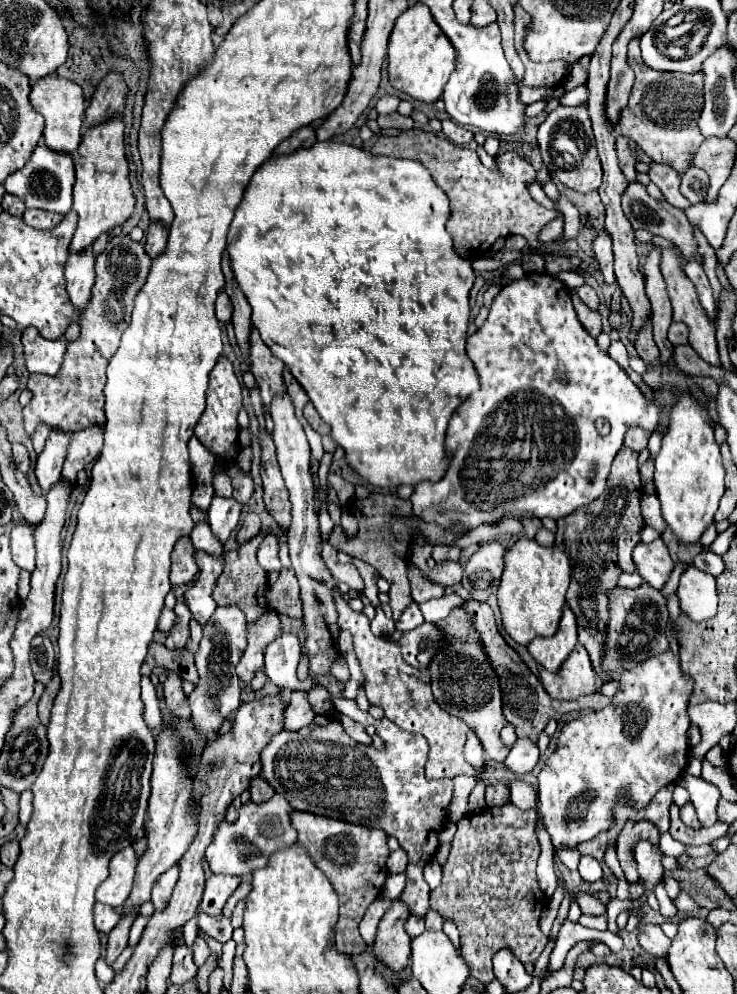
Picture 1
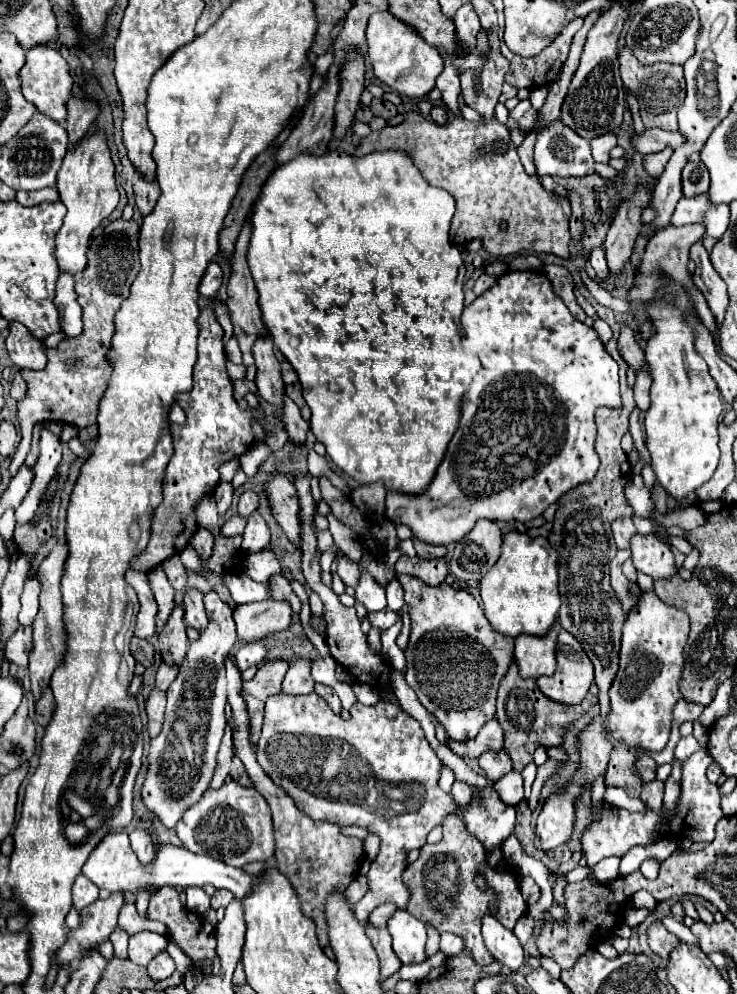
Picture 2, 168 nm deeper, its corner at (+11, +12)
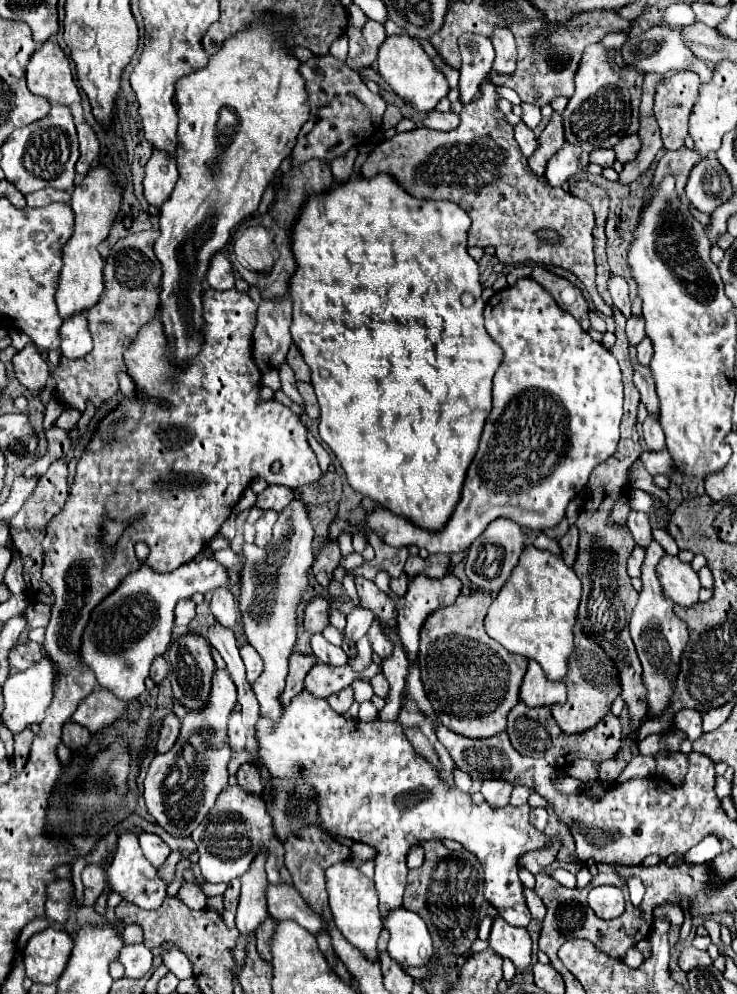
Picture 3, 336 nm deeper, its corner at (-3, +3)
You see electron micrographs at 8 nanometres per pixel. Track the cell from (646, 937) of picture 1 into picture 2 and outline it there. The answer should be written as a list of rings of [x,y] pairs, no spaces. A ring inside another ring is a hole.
[[[656,922],[656,924],[652,924],[652,926],[648,928],[648,944],[650,944],[650,948],[652,948],[660,958],[668,960],[672,948],[678,948],[682,942],[680,942],[678,936],[670,934],[670,932],[664,928],[662,922]]]

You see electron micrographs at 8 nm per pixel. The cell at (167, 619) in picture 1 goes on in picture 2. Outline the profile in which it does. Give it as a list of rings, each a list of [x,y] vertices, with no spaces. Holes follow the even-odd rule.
[[[160,566],[150,570],[150,586],[152,586],[156,602],[158,602],[158,616],[156,618],[160,622],[166,622],[172,608],[174,608],[174,588],[170,586],[170,582]]]

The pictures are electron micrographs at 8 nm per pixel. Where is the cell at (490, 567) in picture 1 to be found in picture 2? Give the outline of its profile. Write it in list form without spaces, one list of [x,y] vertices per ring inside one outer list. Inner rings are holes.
[[[478,520],[476,526],[456,544],[454,556],[450,560],[450,572],[456,578],[470,578],[474,576],[474,580],[482,580],[486,576],[486,572],[496,564],[496,560],[500,558],[500,544],[502,544],[502,532],[498,528],[498,524],[494,520]]]

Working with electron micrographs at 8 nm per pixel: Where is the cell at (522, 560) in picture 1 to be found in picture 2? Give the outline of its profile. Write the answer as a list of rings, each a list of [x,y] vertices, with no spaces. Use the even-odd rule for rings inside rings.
[[[512,530],[504,536],[500,560],[480,582],[484,616],[488,618],[494,632],[510,638],[520,634],[548,634],[560,610],[556,558],[558,554],[546,538],[530,538],[518,530]]]

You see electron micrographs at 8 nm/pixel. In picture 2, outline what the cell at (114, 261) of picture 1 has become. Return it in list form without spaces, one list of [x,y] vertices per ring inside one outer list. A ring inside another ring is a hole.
[[[114,220],[110,222],[102,234],[106,234],[106,242],[92,244],[88,248],[88,268],[76,276],[76,294],[82,306],[82,322],[84,332],[78,338],[66,338],[56,348],[48,348],[48,364],[44,370],[22,370],[24,380],[28,382],[28,394],[18,402],[18,422],[22,428],[22,440],[10,460],[10,474],[14,476],[18,468],[24,464],[26,454],[30,450],[32,428],[38,422],[66,422],[78,428],[86,428],[96,424],[98,402],[106,392],[112,368],[106,360],[106,354],[112,348],[114,336],[114,316],[120,310],[122,300],[130,294],[130,286],[140,272],[138,262],[138,232],[140,226],[134,220]]]

